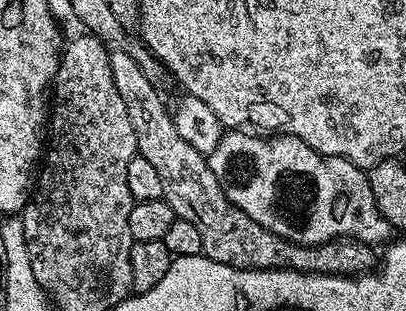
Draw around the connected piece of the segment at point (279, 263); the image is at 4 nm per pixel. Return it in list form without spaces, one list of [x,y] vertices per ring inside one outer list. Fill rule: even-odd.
[[[124,48],[108,51],[110,72],[114,76],[114,88],[118,88],[122,104],[126,104],[130,124],[134,124],[137,155],[146,159],[158,172],[162,180],[163,199],[176,216],[198,228],[205,258],[239,270],[297,270],[303,274],[345,276],[355,276],[377,265],[378,254],[372,251],[375,249],[369,243],[357,242],[355,238],[335,238],[333,242],[317,246],[299,246],[262,228],[258,220],[250,220],[242,208],[230,204],[226,192],[222,192],[220,181],[208,166],[207,157],[178,136],[169,107],[164,107],[155,84],[144,71],[145,67],[131,53],[120,49]]]

